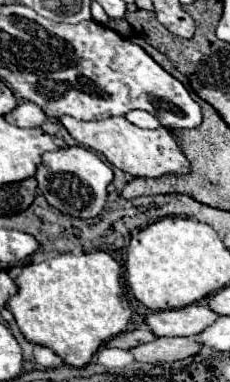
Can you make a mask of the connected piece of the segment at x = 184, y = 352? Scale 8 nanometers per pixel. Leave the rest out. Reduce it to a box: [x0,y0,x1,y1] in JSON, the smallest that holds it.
[129,337,201,363]

